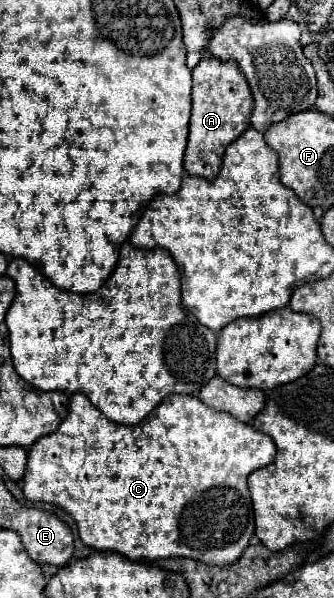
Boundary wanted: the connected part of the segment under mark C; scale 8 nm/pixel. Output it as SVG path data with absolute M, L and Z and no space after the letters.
M73 394L69 398L69 408L65 420L59 424L59 428L47 436L41 436L27 454L27 466L23 476L23 494L31 502L49 502L73 516L79 528L79 538L83 544L95 548L95 550L109 550L123 554L131 560L157 560L157 558L171 558L171 556L183 556L193 560L205 560L207 564L233 564L243 550L249 544L249 538L253 536L253 506L247 490L247 478L253 470L263 468L271 464L275 458L275 444L271 436L255 432L249 424L239 422L227 412L217 412L209 406L205 406L197 396L181 396L171 394L167 396L151 414L147 414L139 424L135 426L117 426L115 422L107 420L83 394Z

